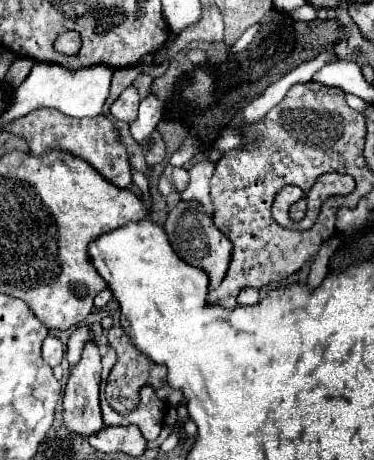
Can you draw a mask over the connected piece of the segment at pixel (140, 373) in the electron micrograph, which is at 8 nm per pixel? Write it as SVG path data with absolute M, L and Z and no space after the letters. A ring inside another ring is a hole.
M111 327L109 333L107 333L107 339L109 339L109 345L117 349L119 353L119 361L117 365L111 369L109 373L109 379L107 379L107 387L105 387L105 397L109 401L109 405L113 409L117 409L121 415L129 415L133 409L135 409L135 397L137 397L137 391L143 387L143 385L153 385L155 393L167 401L171 407L177 407L179 401L183 399L183 394L177 389L171 389L167 385L167 369L163 369L165 365L159 365L159 363L153 363L149 357L145 359L145 355L129 341L127 333L123 327Z

